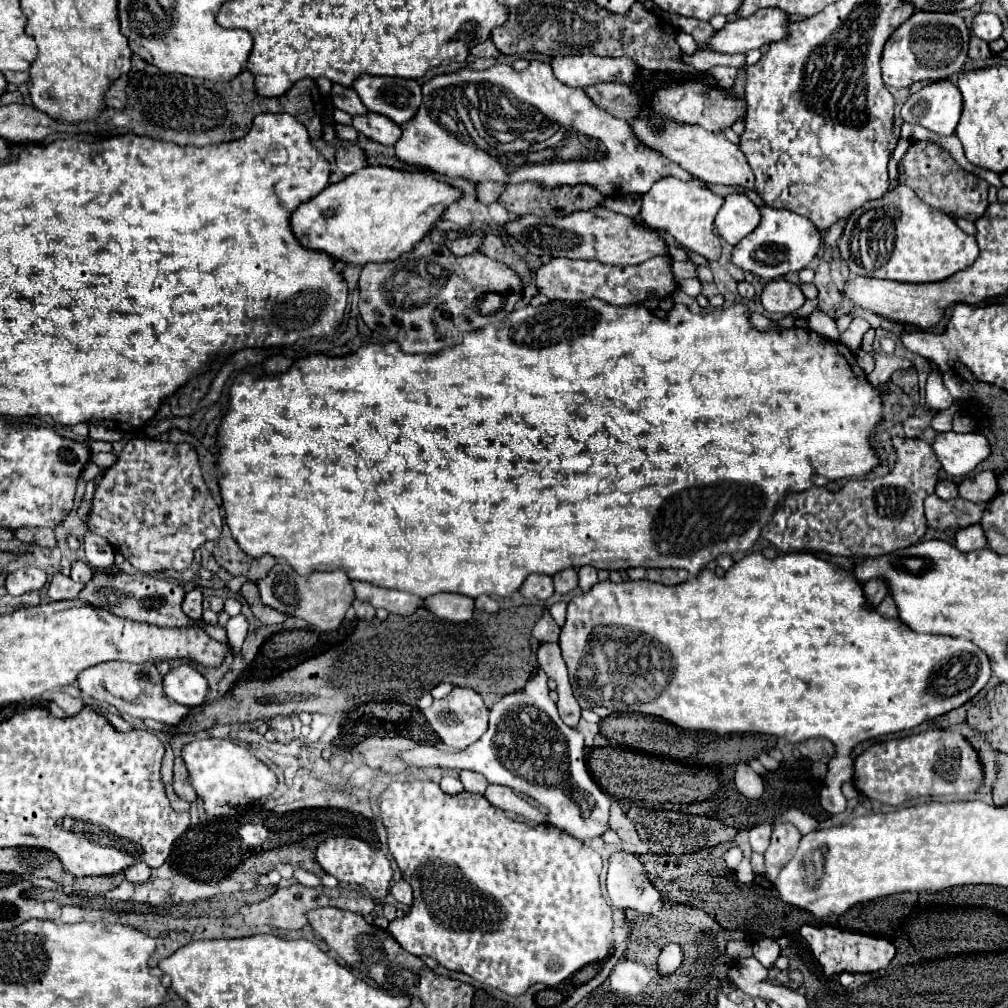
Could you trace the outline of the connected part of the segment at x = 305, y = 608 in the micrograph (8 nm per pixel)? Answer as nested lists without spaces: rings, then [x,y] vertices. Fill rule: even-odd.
[[[278,561],[268,573],[268,577],[258,581],[258,589],[264,605],[290,617],[300,617],[316,631],[336,629],[342,623],[348,607],[356,599],[352,583],[344,571],[312,573],[308,579],[304,579],[290,565],[284,565],[284,561]]]

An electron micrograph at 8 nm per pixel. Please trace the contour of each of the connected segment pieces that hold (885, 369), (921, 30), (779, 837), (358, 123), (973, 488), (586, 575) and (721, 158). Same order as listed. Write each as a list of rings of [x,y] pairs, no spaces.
[[[874,355],[874,357],[876,357],[876,367],[868,375],[868,383],[874,385],[874,387],[884,385],[896,369],[912,367],[912,363],[908,359],[900,359],[900,357],[894,357],[894,355]]]
[[[916,11],[906,19],[884,45],[882,53],[882,77],[886,85],[910,87],[922,79],[944,79],[964,69],[968,59],[970,29],[958,13]]]
[[[792,823],[774,825],[770,847],[766,849],[766,877],[774,881],[780,873],[780,869],[794,857],[798,843],[800,843],[800,831]]]
[[[378,113],[354,117],[354,129],[382,145],[394,145],[402,137],[402,129],[394,121],[390,121],[384,115],[378,115]]]
[[[982,471],[972,477],[966,477],[960,487],[958,487],[960,497],[976,503],[986,503],[998,493],[998,483],[996,475],[992,471]]]
[[[582,567],[578,571],[578,587],[580,587],[580,591],[588,591],[594,583],[598,583],[596,569],[594,567]]]
[[[638,117],[632,123],[632,129],[640,137],[640,141],[660,153],[666,153],[670,161],[676,161],[684,169],[690,169],[698,179],[706,183],[720,183],[720,185],[732,185],[732,187],[744,187],[750,191],[756,191],[754,187],[754,173],[740,151],[738,145],[730,143],[724,135],[714,135],[700,125],[684,125],[676,121],[668,121],[660,131],[654,131],[646,117]]]

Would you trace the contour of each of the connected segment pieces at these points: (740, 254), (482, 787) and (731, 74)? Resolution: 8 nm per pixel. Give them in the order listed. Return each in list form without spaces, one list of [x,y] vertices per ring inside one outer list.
[[[762,207],[760,225],[740,241],[740,245],[732,247],[732,263],[744,271],[750,271],[764,279],[776,279],[786,275],[788,271],[804,269],[820,249],[820,231],[812,227],[812,221],[800,217],[786,209]]]
[[[460,771],[460,781],[462,781],[464,789],[470,793],[484,793],[488,787],[488,781],[472,771]]]
[[[712,67],[710,73],[714,75],[716,83],[720,83],[720,87],[732,87],[736,77],[738,77],[738,69],[736,67]]]

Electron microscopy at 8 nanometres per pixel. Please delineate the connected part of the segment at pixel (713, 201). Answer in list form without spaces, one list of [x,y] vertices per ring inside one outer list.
[[[662,177],[652,185],[652,189],[642,197],[640,215],[652,229],[668,231],[676,239],[676,243],[692,253],[706,257],[708,261],[720,259],[720,239],[714,235],[714,217],[722,207],[724,199],[714,195],[702,181],[678,181],[676,177]]]

